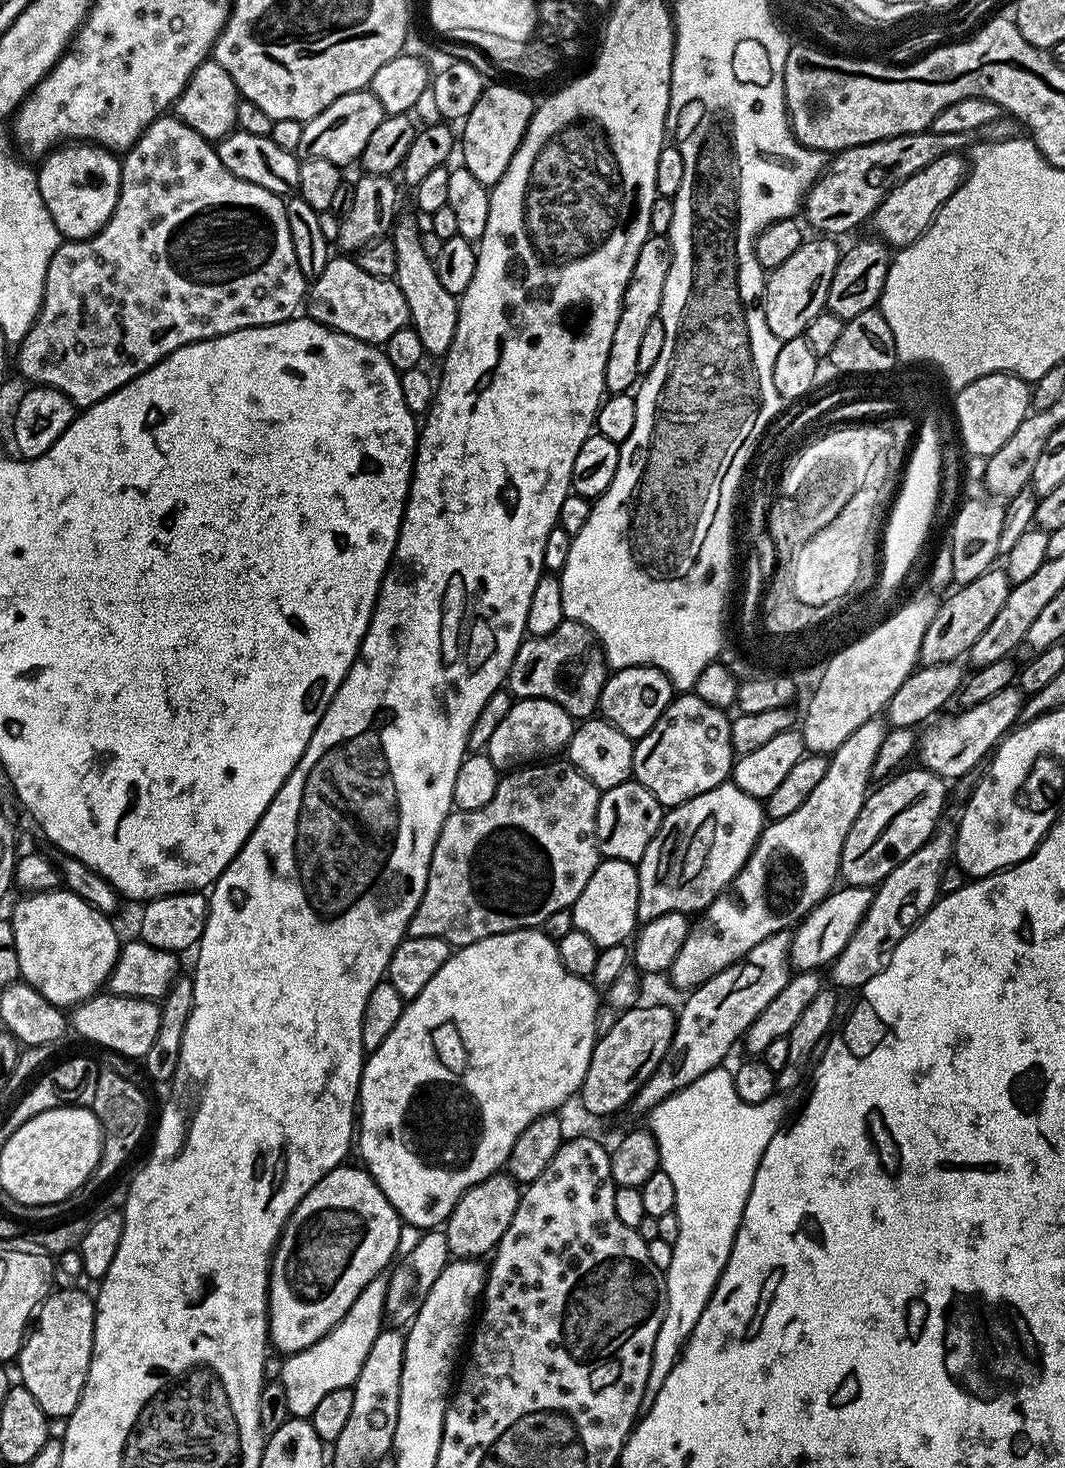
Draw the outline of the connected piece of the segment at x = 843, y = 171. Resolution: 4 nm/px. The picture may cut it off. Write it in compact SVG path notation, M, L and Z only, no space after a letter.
M1001 118L990 122L986 127L981 128L979 132L963 131L957 134L938 134L931 130L925 130L910 135L898 135L894 138L882 139L876 143L863 144L860 147L846 148L831 159L819 179L815 181L811 190L808 191L802 205L803 215L806 214L807 220L816 229L824 231L821 233L839 236L838 234L848 232L858 227L862 222L867 223L877 206L884 201L889 190L906 178L912 177L918 170L922 170L924 166L930 165L935 158L940 158L942 154L971 149L972 145L981 143L981 141L993 144L994 142L1011 140L1017 135L1016 128L1018 129L1017 121L1011 118Z

